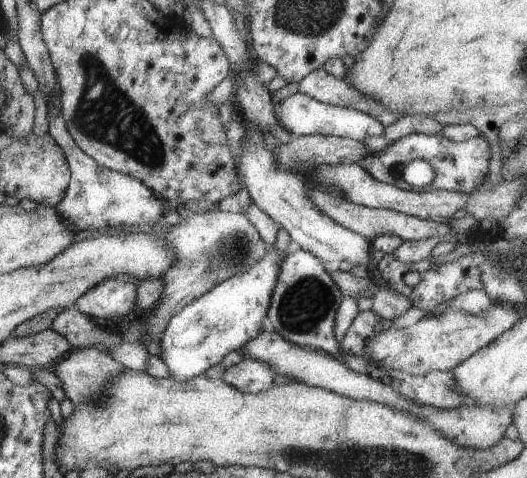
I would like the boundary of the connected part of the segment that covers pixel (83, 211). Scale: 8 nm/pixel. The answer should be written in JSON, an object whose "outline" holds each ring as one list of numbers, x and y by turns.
{"outline":[[59,92,53,97,53,102,48,106,49,133,61,147,66,162,71,170,71,179,67,186,64,198,54,207,55,211,69,223,74,234,89,230,92,232,103,231,106,226,122,227,147,225,156,221,162,221,164,214,164,202,162,198,144,186,138,179,132,178,107,168,101,168,98,163,90,158,83,150,78,148,74,139,66,128,65,120,59,108]]}

